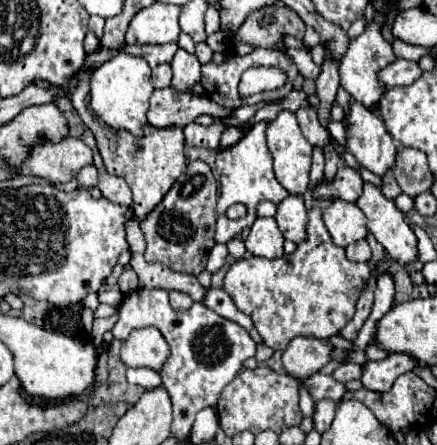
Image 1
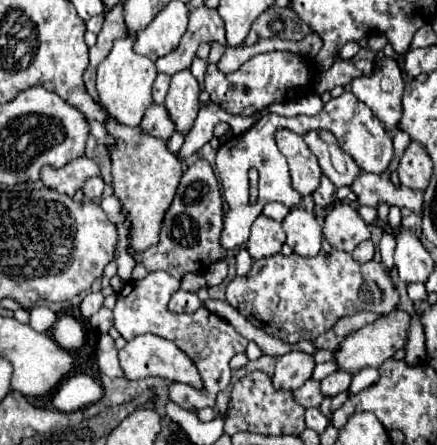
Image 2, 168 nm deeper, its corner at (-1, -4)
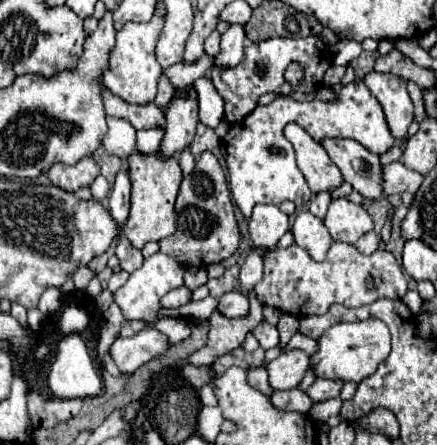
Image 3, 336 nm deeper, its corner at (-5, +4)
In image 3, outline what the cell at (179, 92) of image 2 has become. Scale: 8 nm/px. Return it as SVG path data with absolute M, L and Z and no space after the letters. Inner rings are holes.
M175 96L165 110L167 126L161 144L163 156L177 156L185 146L191 144L197 128L197 100L191 96Z

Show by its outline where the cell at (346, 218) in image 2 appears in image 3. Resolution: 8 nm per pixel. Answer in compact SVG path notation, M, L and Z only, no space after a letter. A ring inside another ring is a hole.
M339 198L329 204L325 226L333 240L355 244L363 234L373 230L373 220L363 206Z

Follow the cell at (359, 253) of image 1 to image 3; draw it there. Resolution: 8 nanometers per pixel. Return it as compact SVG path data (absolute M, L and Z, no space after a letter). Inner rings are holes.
M367 232L365 236L361 236L355 244L355 248L361 252L361 254L373 254L377 248L379 248L379 236L375 232Z

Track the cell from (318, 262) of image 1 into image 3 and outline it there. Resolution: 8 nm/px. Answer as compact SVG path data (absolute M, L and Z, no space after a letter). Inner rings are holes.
M333 242L323 262L313 260L297 244L289 248L269 250L263 254L265 274L253 288L257 300L265 306L275 306L291 316L315 316L325 314L331 304L343 304L349 308L361 308L373 304L379 298L399 300L407 292L407 280L393 254L377 250L369 256L357 252L355 246L345 242Z

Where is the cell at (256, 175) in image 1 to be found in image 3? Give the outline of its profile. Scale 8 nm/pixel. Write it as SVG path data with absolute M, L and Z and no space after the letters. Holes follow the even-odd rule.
M363 80L343 86L333 100L297 102L287 96L279 96L275 102L267 106L257 106L243 122L235 122L229 128L227 140L225 136L221 140L221 152L225 156L229 170L231 194L235 204L243 212L245 220L249 220L257 204L281 204L285 200L291 200L297 208L301 208L311 198L311 190L295 164L295 152L291 150L291 144L283 136L283 128L289 122L297 122L299 126L303 126L317 142L327 136L353 138L373 154L385 154L395 144L381 104L363 84ZM271 146L285 150L285 154L283 156L269 154Z

